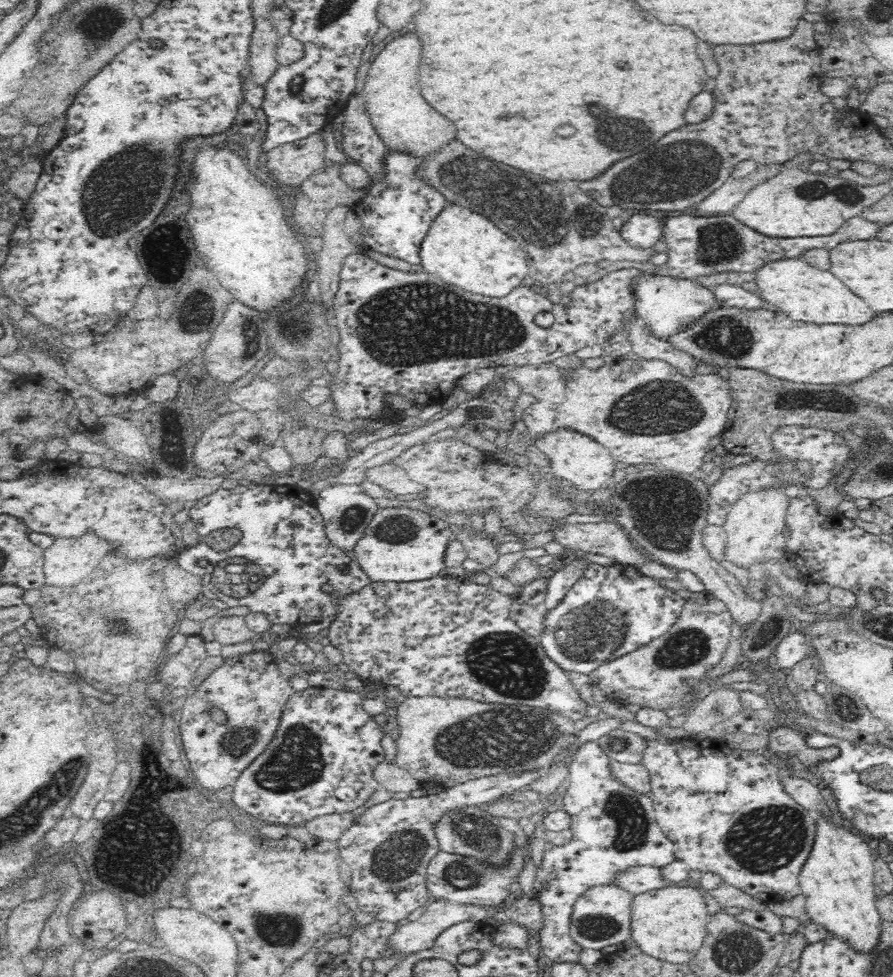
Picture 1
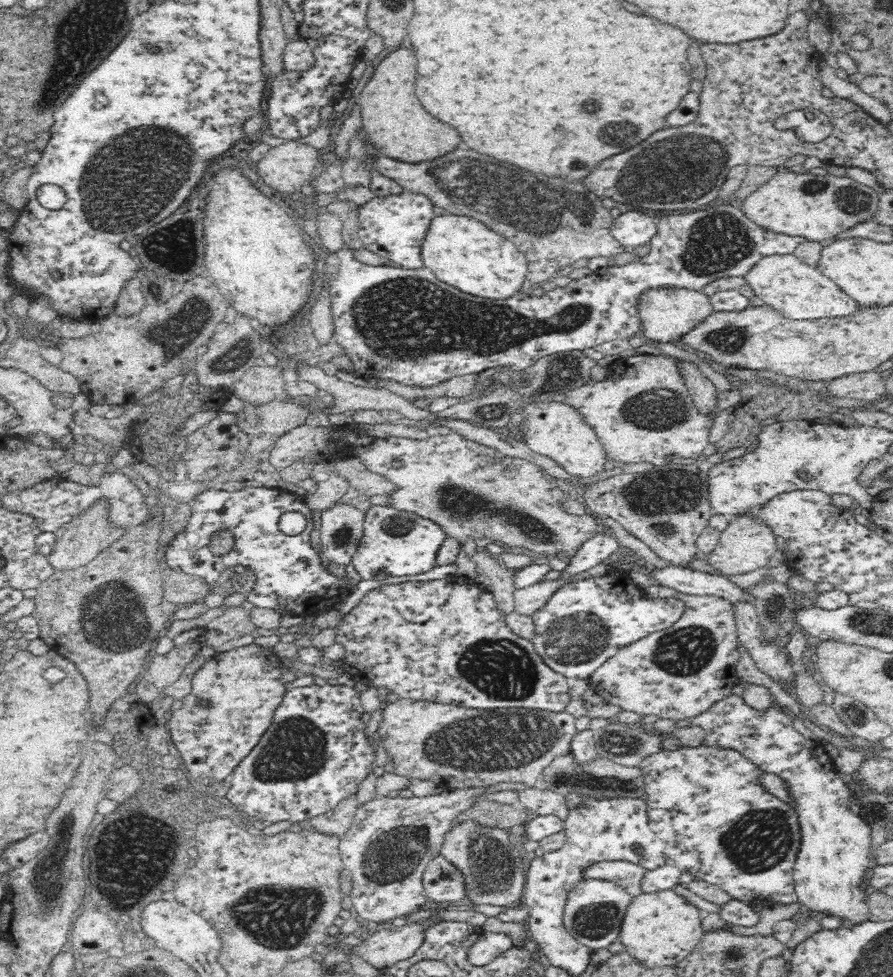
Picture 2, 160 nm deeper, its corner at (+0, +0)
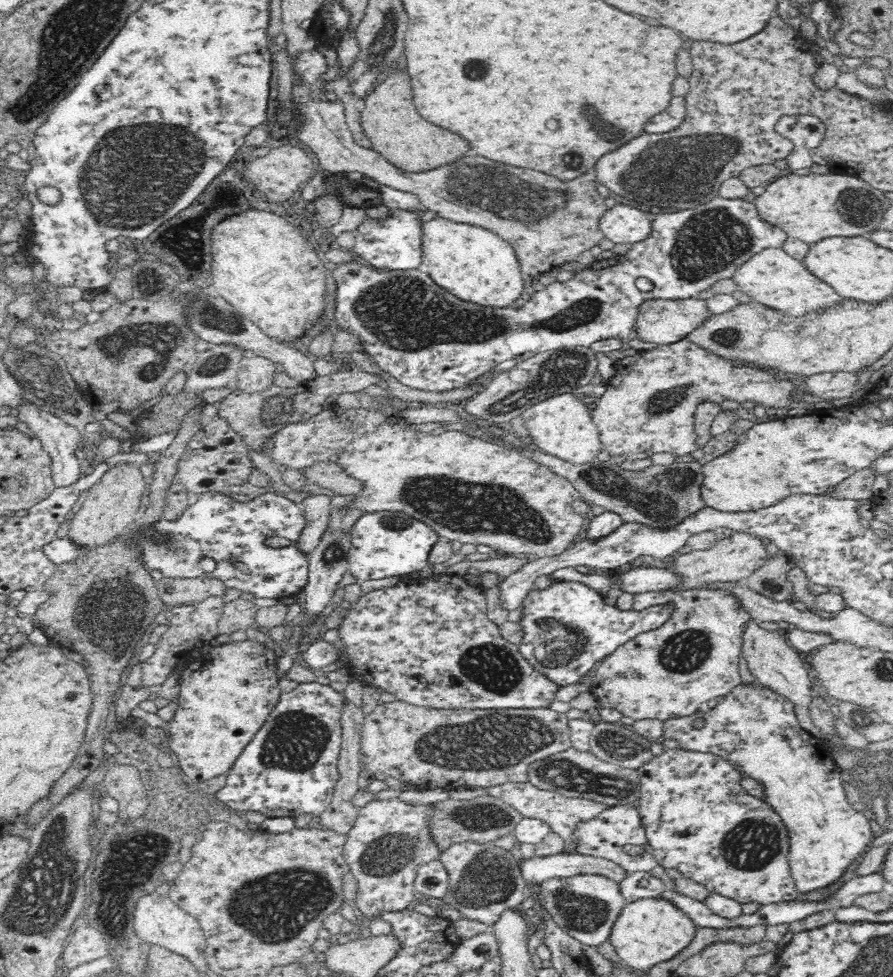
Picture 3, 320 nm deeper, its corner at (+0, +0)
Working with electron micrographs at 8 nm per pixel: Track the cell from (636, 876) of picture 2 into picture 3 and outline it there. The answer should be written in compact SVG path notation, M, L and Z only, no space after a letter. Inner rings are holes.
M567 852L554 856L534 855L530 858L521 858L520 862L526 882L536 885L554 877L570 878L581 875L599 875L620 884L630 876L628 871L611 860Z

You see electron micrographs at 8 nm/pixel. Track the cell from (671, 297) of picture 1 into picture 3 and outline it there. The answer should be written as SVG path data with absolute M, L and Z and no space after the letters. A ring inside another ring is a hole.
M698 297L683 299L646 299L639 308L634 335L645 342L671 345L694 332L709 316L710 309L705 300Z

